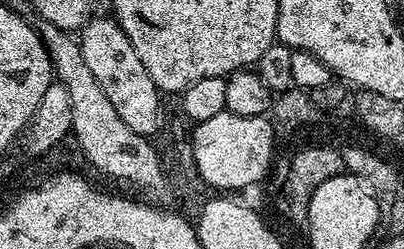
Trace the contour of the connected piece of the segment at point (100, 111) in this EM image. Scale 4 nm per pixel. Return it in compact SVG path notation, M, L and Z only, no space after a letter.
M38 19L38 36L46 46L53 74L68 89L68 99L72 101L72 139L78 142L82 155L102 175L119 179L122 183L135 183L138 187L163 186L162 161L158 157L155 144L140 133L132 133L124 121L116 114L112 101L100 89L96 77L92 77L88 65L84 65L82 44L71 32L52 25L52 21Z

